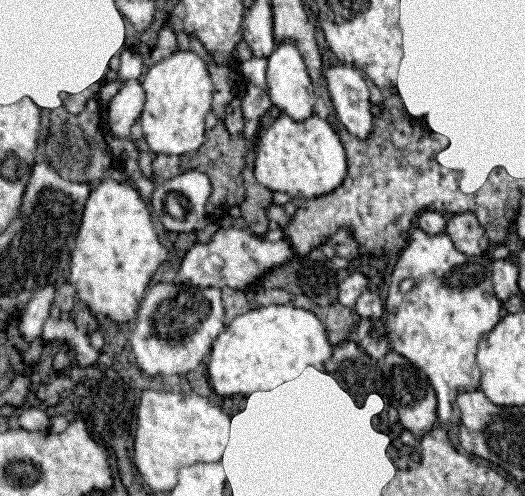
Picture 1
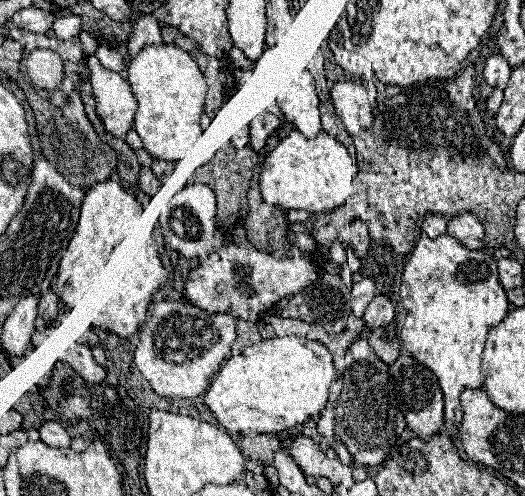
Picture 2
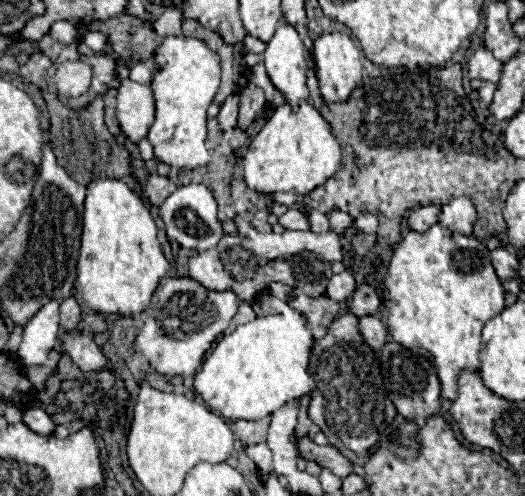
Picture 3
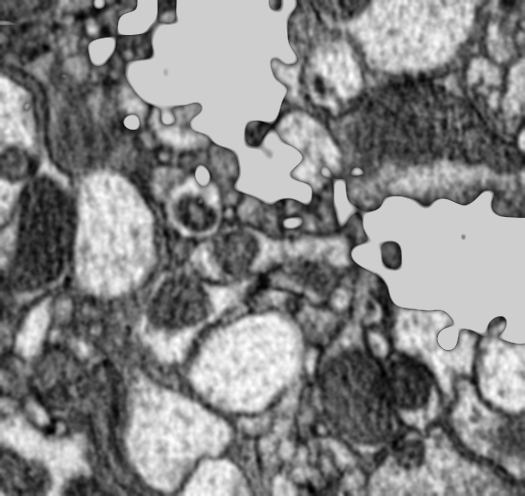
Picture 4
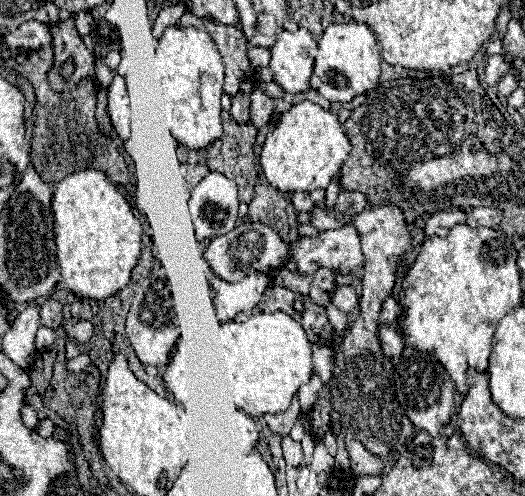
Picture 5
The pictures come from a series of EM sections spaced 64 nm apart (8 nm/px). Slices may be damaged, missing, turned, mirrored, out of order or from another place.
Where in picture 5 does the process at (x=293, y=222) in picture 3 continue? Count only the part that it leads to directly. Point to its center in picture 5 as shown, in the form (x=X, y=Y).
(x=320, y=220)

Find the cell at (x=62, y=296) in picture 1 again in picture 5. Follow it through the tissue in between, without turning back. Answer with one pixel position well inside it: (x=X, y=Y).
(x=52, y=311)

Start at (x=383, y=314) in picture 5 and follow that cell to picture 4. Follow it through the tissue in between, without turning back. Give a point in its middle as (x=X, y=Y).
(x=375, y=313)

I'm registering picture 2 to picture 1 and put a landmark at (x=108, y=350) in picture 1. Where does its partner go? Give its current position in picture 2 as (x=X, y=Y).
(x=114, y=370)

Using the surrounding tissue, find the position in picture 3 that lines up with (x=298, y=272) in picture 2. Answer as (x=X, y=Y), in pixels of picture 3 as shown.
(x=278, y=243)

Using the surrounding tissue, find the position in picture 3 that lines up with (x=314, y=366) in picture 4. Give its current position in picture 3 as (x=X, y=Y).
(x=307, y=356)

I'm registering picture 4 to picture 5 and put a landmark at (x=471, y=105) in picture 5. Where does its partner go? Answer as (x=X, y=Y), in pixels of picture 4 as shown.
(x=450, y=110)

